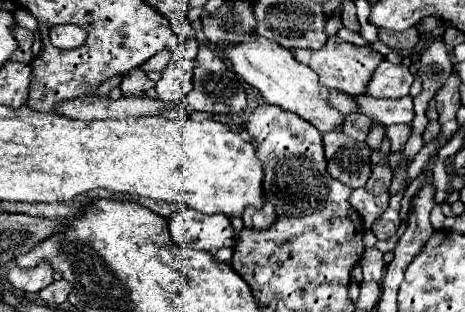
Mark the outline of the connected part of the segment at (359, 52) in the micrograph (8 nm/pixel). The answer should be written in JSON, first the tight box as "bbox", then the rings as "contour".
{"bbox":[294,37,384,95],"contour":[[[330,37],[326,41],[326,45],[322,49],[316,49],[316,51],[314,49],[294,49],[294,55],[300,63],[314,67],[322,85],[350,93],[350,95],[366,95],[366,83],[370,83],[370,75],[374,73],[378,63],[384,61],[382,53],[346,43],[340,37]]]}

